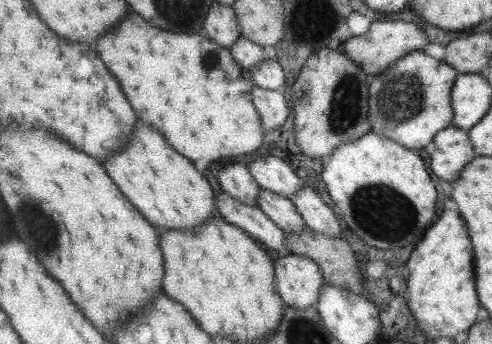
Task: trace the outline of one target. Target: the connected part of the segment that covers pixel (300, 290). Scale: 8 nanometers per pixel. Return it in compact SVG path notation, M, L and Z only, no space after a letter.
M292 254L274 256L273 268L274 289L286 305L315 309L323 277L311 259Z

